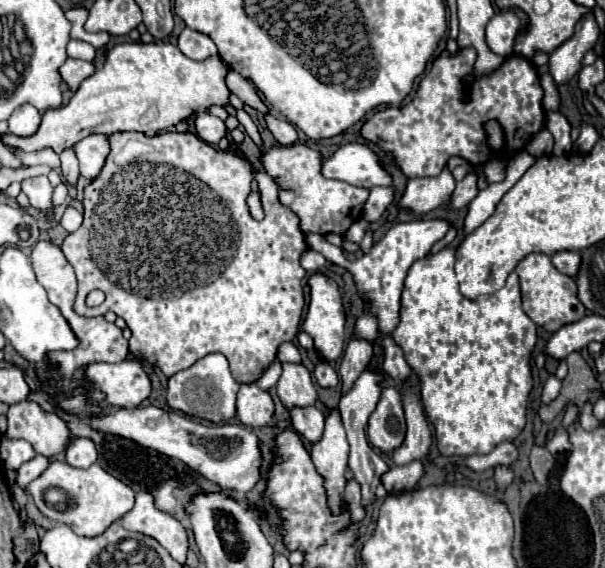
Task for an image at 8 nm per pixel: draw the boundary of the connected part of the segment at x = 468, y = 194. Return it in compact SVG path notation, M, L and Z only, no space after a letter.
M482 166L472 168L472 172L470 172L462 182L456 184L454 192L452 192L450 198L448 198L448 206L450 206L452 210L460 210L460 208L468 206L470 200L478 194L478 188L476 188L476 178L478 178L476 172L478 172L478 168L482 170Z

